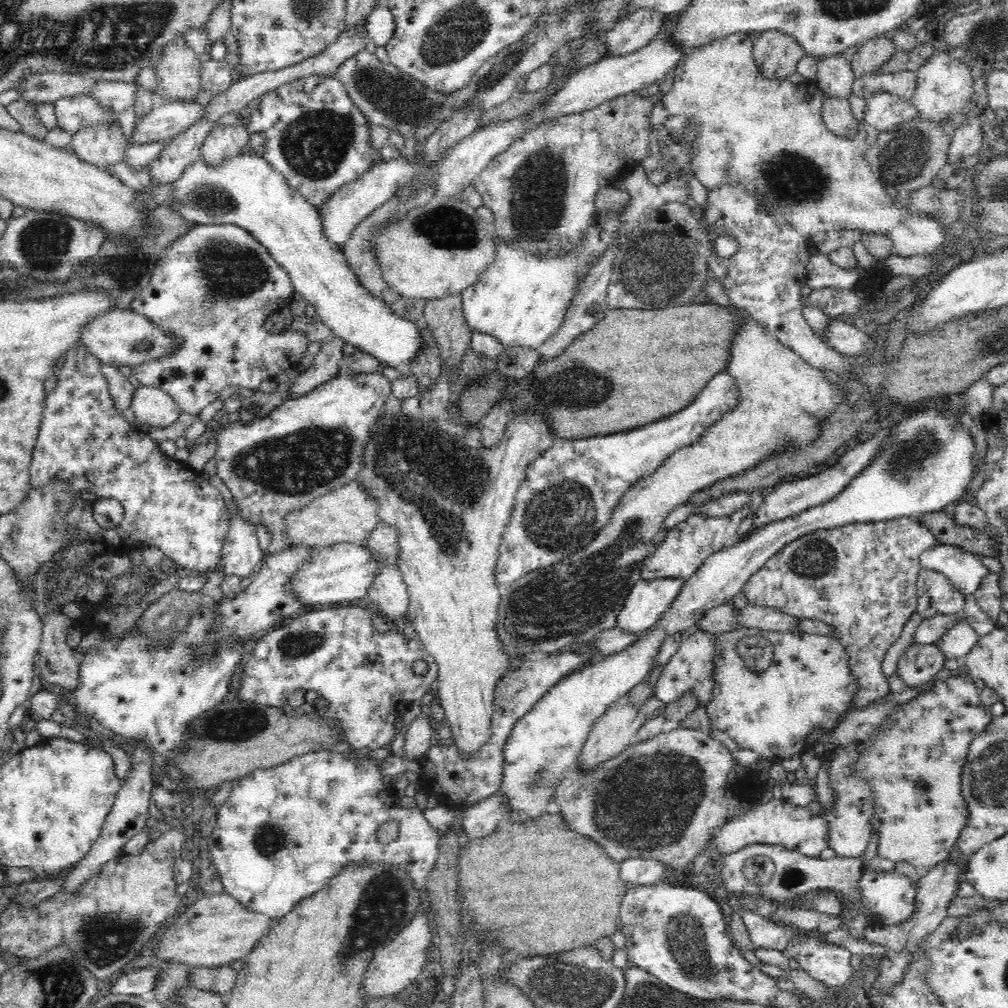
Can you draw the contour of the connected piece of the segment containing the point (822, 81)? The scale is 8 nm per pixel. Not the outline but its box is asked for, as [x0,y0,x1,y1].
[817,53,855,98]

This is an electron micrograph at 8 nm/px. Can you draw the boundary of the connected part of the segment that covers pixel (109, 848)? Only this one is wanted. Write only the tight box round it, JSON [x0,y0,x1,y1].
[60,738,156,896]

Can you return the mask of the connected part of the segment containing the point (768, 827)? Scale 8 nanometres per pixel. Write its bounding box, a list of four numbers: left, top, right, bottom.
[714,798,828,858]

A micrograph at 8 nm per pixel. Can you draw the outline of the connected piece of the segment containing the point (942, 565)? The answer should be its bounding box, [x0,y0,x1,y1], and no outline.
[920,541,991,596]

